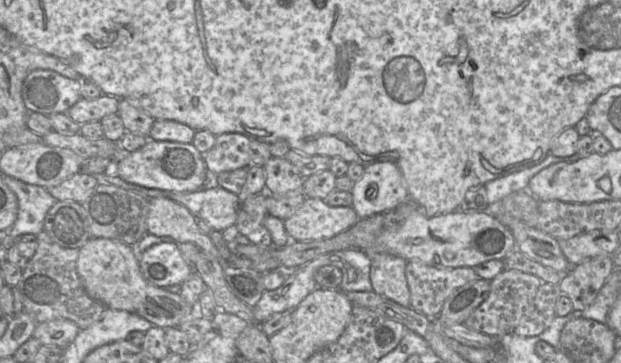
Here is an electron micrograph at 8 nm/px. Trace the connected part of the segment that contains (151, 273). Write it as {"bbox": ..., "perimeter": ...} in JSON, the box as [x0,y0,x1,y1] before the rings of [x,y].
{"bbox":[139,242,194,288],"perimeter":[[[176,242],[149,247],[141,254],[139,265],[147,281],[163,288],[181,285],[194,271],[183,258]]]}

